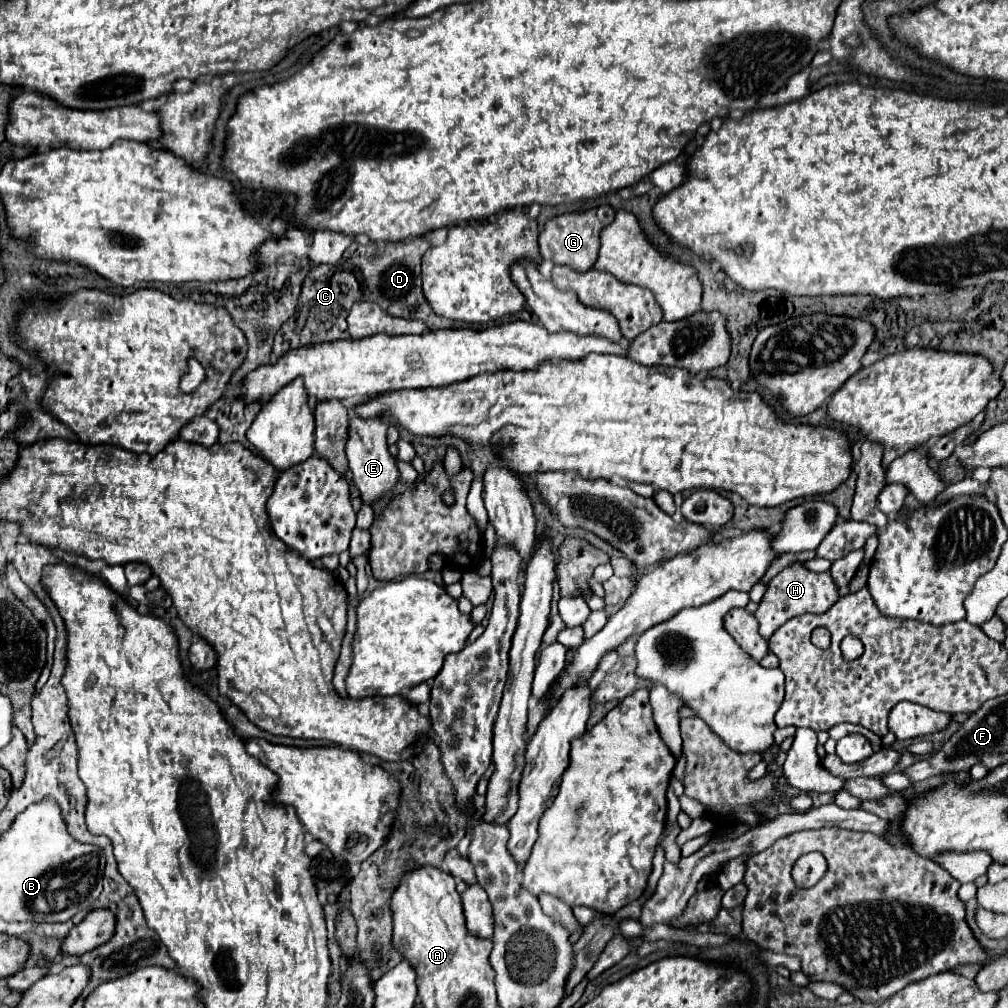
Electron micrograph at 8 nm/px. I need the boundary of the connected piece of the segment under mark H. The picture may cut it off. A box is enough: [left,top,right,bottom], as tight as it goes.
[755,562,839,640]

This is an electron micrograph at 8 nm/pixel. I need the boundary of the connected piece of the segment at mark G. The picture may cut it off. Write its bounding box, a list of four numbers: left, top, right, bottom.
[539,204,615,272]

